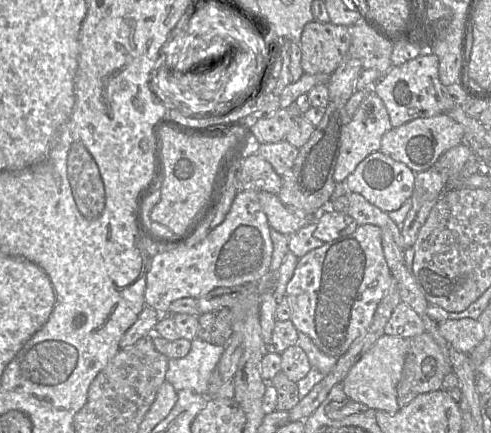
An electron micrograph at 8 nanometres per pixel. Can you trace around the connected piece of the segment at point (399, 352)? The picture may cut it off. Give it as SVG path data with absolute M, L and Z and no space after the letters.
M383 335L350 369L342 381L342 388L349 399L366 405L369 409L395 414L399 409L397 386L411 339Z

